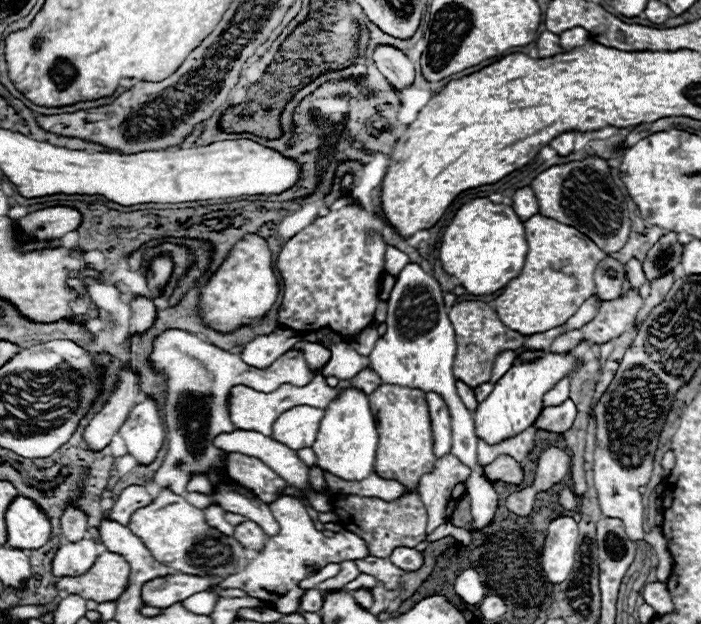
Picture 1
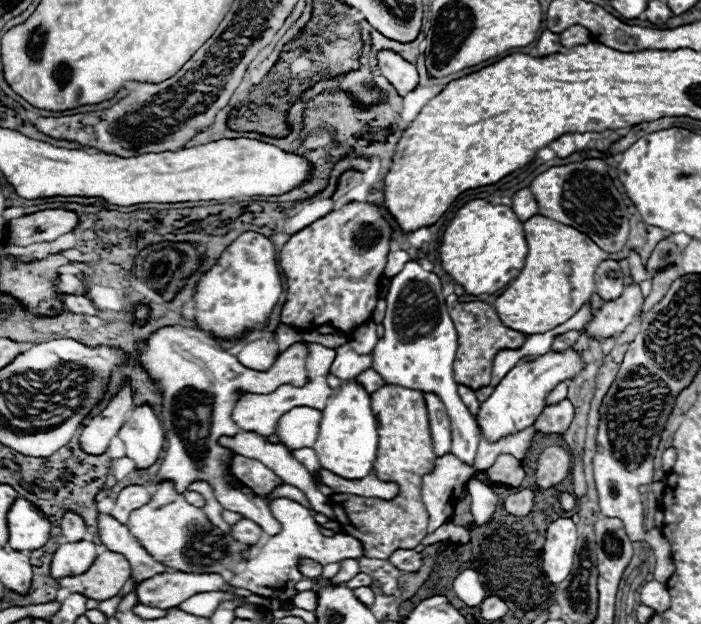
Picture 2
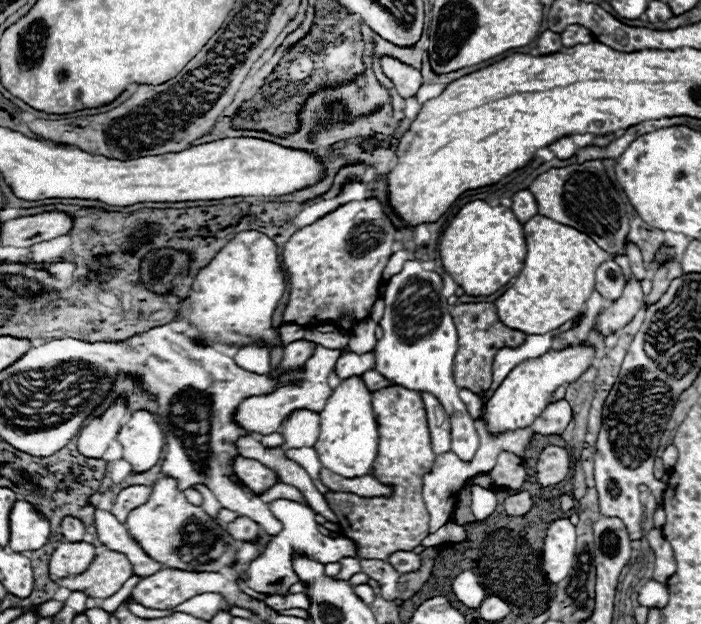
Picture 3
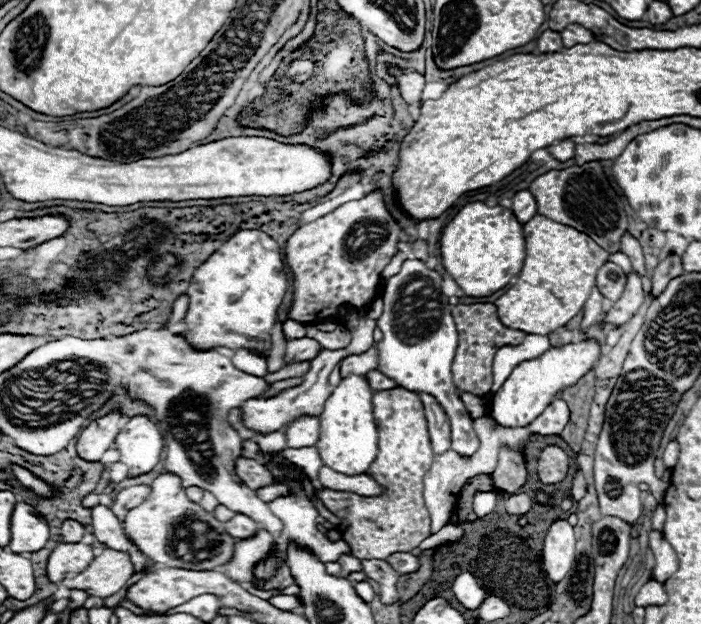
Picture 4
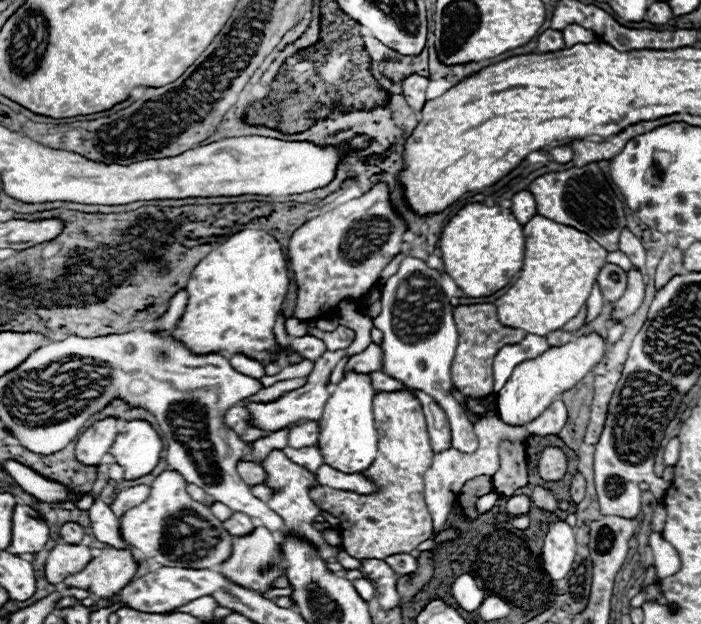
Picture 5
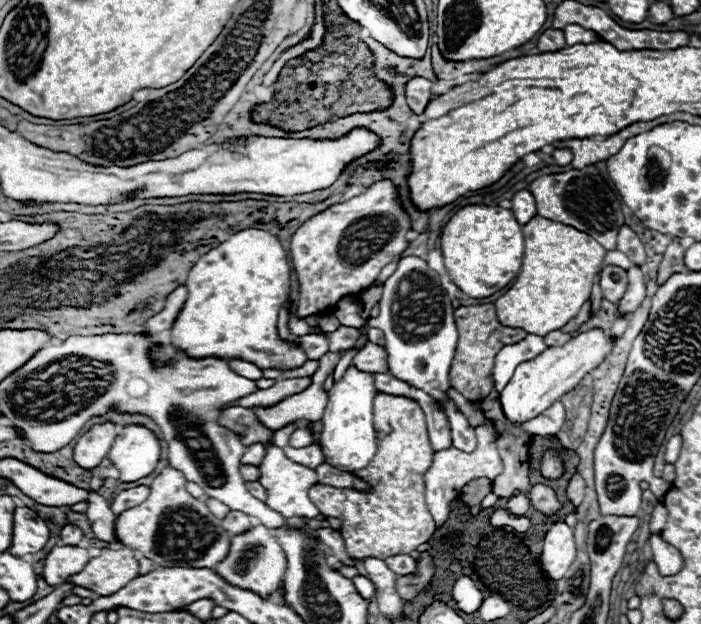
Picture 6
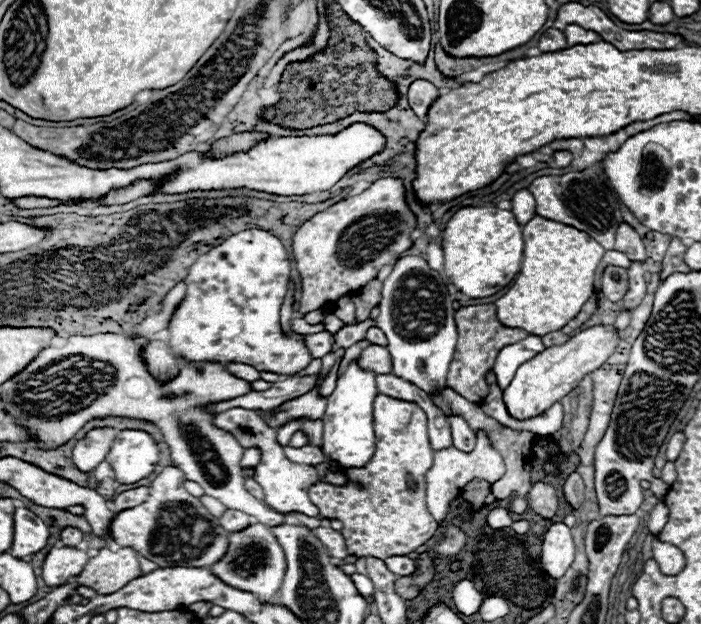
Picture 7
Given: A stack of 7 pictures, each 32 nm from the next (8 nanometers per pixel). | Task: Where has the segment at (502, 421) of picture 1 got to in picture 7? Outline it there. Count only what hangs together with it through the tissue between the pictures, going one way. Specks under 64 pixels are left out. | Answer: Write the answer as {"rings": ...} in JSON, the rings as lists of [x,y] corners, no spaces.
{"rings":[[[592,326],[588,330],[578,332],[562,346],[550,346],[538,356],[534,356],[532,360],[518,366],[512,382],[504,388],[504,406],[510,418],[528,420],[548,410],[554,402],[558,402],[562,396],[574,390],[586,374],[602,366],[606,358],[614,352],[618,342],[620,342],[620,336],[614,332],[614,328]]]}

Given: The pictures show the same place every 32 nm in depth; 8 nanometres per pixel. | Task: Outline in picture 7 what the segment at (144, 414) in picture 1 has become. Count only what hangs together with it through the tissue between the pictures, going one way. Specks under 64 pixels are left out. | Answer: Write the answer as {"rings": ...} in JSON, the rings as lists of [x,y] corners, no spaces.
{"rings":[[[120,430],[106,460],[116,470],[120,484],[132,484],[154,472],[160,450],[156,440],[144,430]]]}

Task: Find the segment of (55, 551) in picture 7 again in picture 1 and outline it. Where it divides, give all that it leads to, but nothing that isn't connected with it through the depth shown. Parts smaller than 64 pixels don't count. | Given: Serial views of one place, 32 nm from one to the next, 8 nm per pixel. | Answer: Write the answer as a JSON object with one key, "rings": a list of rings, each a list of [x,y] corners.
{"rings":[[[80,540],[80,542],[68,542],[58,548],[54,560],[52,560],[52,572],[54,576],[62,574],[86,574],[90,566],[94,566],[98,558],[98,544],[94,540]]]}

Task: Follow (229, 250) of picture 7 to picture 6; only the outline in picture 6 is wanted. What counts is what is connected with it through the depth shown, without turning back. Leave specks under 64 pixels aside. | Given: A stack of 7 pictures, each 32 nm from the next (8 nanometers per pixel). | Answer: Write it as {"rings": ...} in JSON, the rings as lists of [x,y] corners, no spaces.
{"rings":[[[256,228],[236,232],[234,236],[230,236],[226,242],[210,250],[204,258],[200,258],[194,264],[194,268],[188,274],[186,288],[188,288],[188,300],[170,330],[172,344],[176,348],[186,350],[194,358],[206,358],[210,354],[218,354],[220,358],[226,358],[226,360],[244,358],[244,360],[258,364],[262,370],[272,368],[272,366],[296,368],[308,360],[300,348],[296,348],[294,344],[282,342],[276,334],[278,312],[290,288],[288,256],[276,236],[264,230],[256,230]]]}

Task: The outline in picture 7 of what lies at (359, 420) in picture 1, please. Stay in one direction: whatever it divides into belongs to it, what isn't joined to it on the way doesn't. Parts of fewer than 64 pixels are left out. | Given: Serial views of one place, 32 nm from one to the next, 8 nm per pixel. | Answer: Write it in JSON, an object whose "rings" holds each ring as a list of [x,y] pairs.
{"rings":[[[350,362],[346,372],[338,378],[334,392],[328,396],[328,406],[322,416],[324,422],[322,452],[330,464],[346,470],[346,468],[362,468],[372,460],[376,450],[372,404],[376,396],[378,396],[376,374],[358,368],[356,362]]]}

